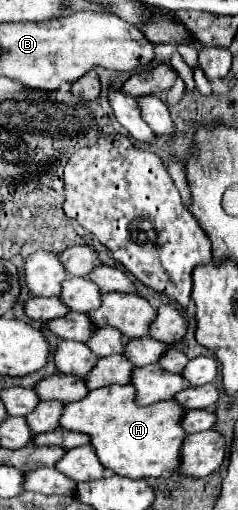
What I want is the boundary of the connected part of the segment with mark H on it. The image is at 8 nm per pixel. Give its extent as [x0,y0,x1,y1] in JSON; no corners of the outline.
[61,386,187,478]

